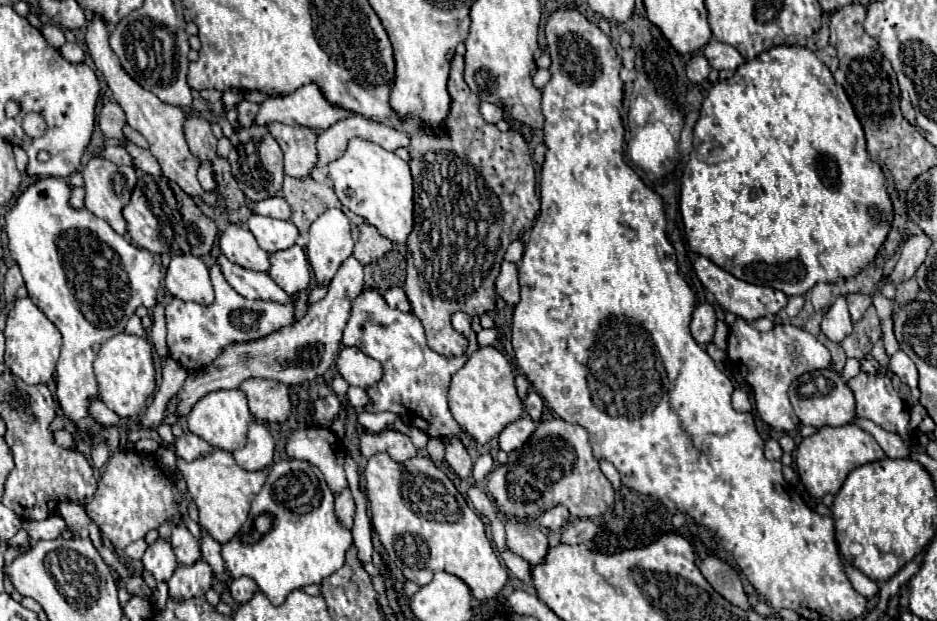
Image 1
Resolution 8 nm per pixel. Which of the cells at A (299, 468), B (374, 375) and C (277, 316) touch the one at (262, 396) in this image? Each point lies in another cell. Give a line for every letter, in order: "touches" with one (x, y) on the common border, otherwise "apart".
A: apart
B: apart
C: apart

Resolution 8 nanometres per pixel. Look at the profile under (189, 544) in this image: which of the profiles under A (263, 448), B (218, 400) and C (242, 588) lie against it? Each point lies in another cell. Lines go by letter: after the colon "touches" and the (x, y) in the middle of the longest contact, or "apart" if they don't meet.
A: apart
B: apart
C: apart

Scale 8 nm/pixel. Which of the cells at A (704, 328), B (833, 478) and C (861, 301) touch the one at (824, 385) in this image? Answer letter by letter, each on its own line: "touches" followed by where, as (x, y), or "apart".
A: apart
B: touches (834, 426)
C: apart

